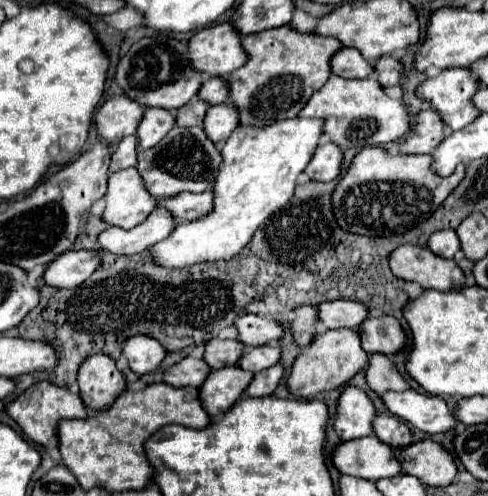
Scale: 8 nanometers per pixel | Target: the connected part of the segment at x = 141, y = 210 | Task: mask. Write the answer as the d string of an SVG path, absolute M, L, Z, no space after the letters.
M136 168L110 174L106 190L106 208L102 220L124 230L138 226L156 208L156 200L144 190Z

